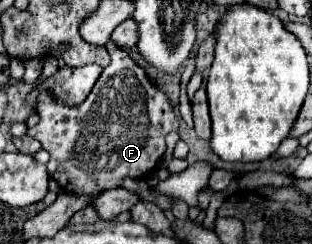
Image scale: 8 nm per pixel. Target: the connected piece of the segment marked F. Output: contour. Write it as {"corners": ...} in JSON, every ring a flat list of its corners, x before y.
{"corners":[[112,42,106,48,112,62,102,70,88,98,78,106,68,106,42,92,36,108,40,120,28,128,28,136,50,152,50,178,70,194,100,194,122,188,126,176,146,178,146,174,160,166,158,162,166,152,164,136,178,130,178,118,166,94,150,84,144,70,124,50]]}

